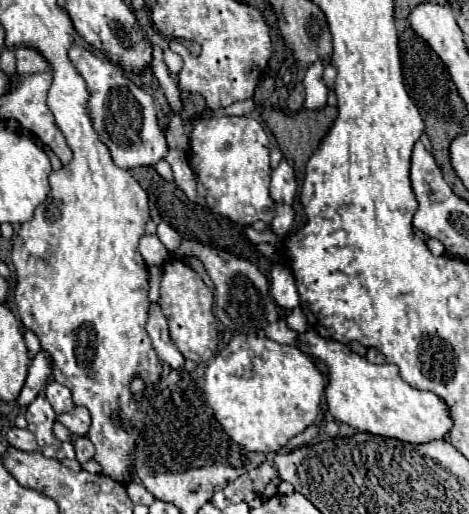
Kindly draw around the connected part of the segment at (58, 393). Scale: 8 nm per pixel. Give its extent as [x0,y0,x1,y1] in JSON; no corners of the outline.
[43,381,75,415]

